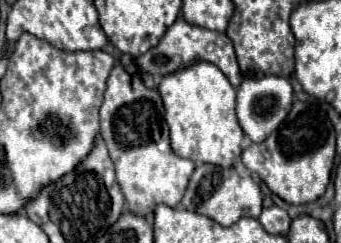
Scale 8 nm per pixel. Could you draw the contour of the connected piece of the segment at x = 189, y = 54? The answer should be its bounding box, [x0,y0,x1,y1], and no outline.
[136,17,242,87]

